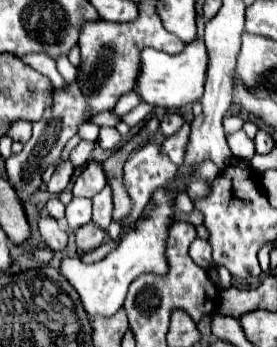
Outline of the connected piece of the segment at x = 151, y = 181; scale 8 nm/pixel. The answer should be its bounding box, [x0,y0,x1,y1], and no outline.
[124,142,178,222]

